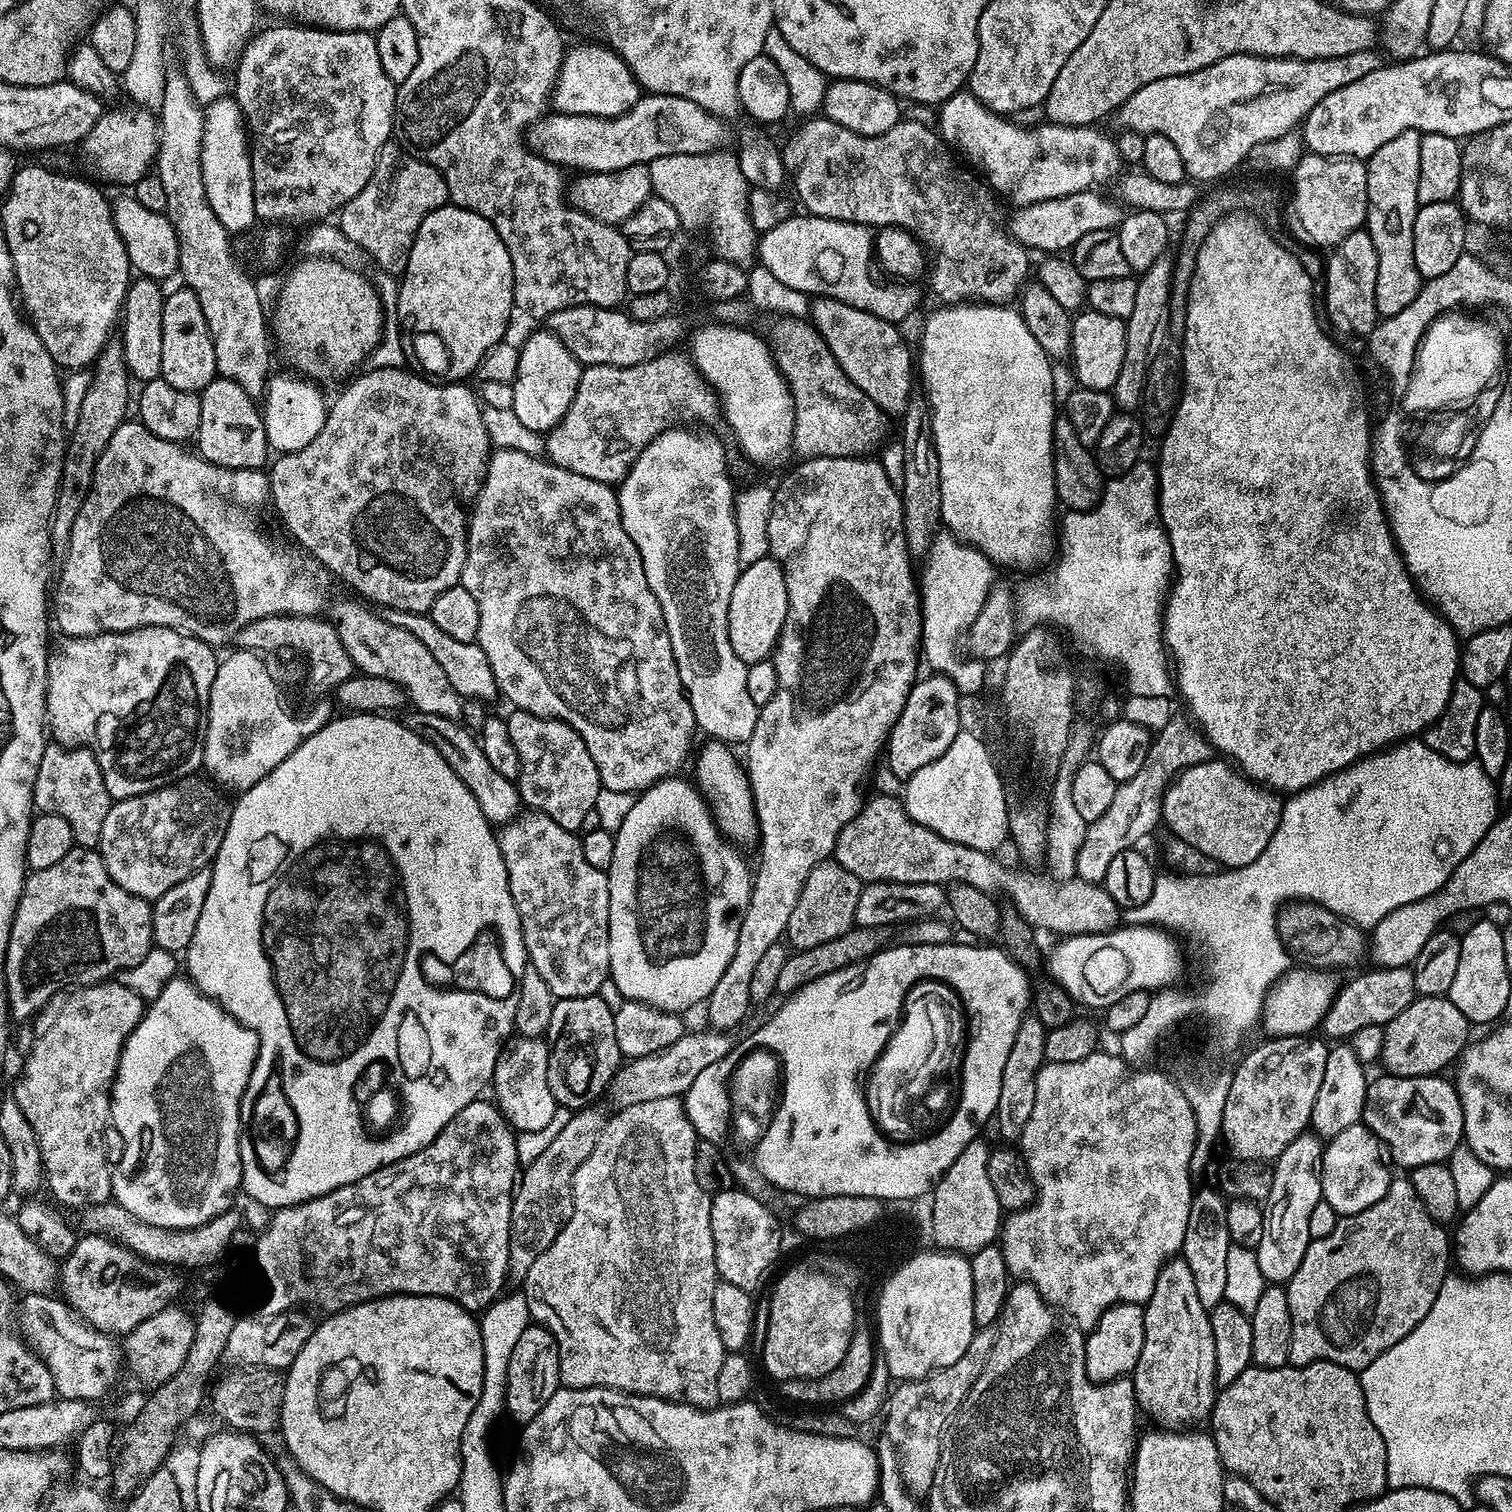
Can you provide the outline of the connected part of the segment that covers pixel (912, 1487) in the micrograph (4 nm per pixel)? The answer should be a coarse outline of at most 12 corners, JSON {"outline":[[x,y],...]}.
{"outline":[[977,1328],[958,1362],[897,1383],[887,1443],[909,1493],[932,1489],[946,1429],[994,1346]]}

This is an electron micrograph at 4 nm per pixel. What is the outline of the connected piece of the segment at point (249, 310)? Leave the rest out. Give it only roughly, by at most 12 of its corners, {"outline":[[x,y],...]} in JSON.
{"outline":[[169,71],[154,175],[217,373],[263,397],[266,304],[202,186],[204,108]]}

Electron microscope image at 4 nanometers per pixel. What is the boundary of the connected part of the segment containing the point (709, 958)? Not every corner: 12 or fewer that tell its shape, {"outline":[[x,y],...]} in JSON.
{"outline":[[691,779],[615,829],[610,978],[703,1005],[753,869]]}

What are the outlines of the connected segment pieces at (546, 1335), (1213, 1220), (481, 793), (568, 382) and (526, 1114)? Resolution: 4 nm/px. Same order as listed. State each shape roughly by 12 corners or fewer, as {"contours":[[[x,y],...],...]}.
{"contours":[[[529,1323],[510,1350],[507,1415],[528,1424],[561,1387],[556,1336]],[[1197,1187],[1182,1259],[1206,1309],[1225,1303],[1228,1200]],[[415,710],[402,720],[466,782],[487,823],[521,815],[502,778],[463,723]],[[549,330],[519,345],[514,414],[547,434],[582,365]],[[509,1039],[492,1065],[497,1108],[513,1129],[551,1127],[547,1039]]]}

